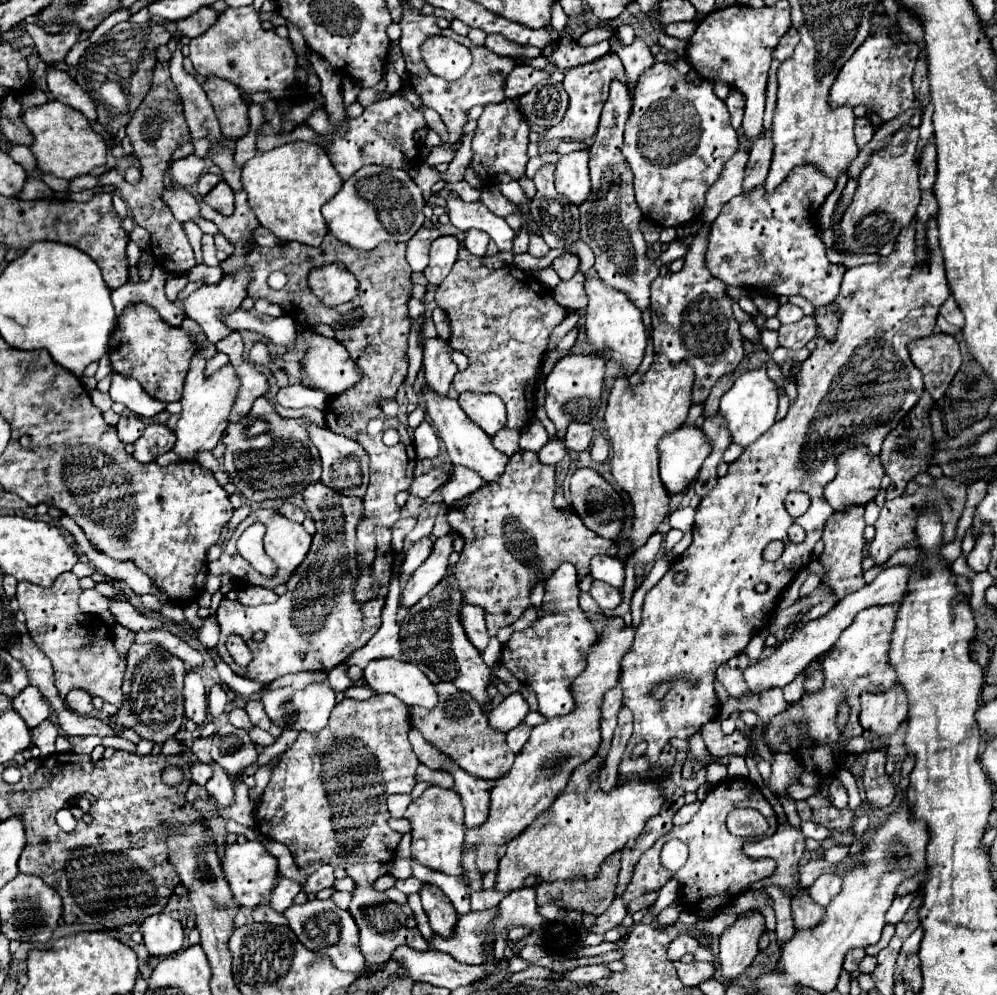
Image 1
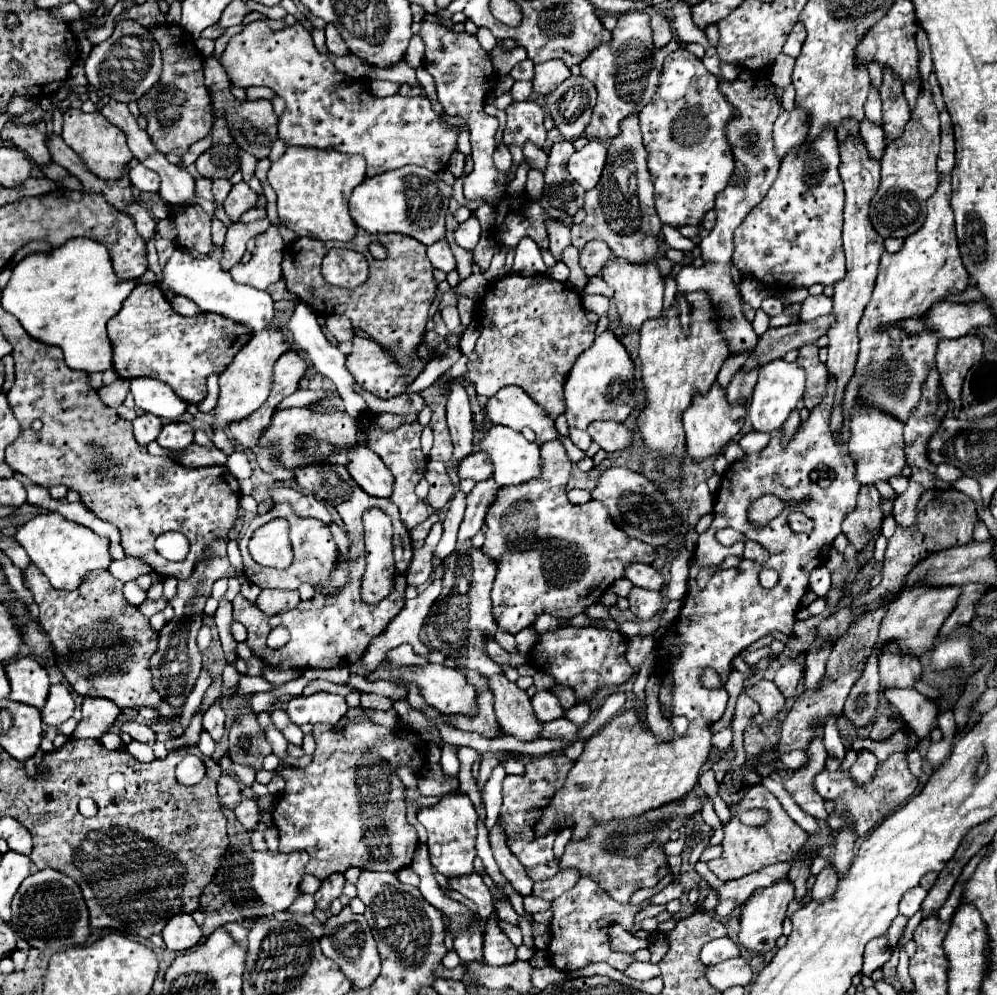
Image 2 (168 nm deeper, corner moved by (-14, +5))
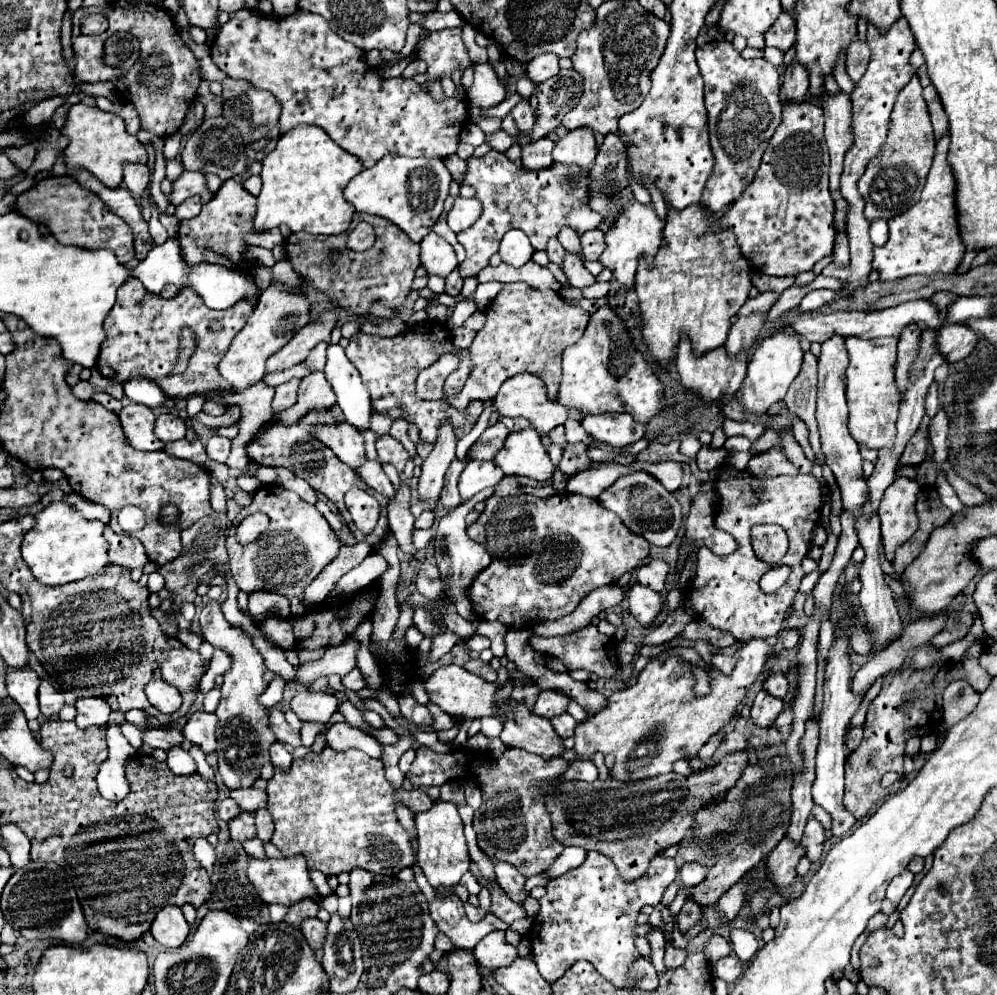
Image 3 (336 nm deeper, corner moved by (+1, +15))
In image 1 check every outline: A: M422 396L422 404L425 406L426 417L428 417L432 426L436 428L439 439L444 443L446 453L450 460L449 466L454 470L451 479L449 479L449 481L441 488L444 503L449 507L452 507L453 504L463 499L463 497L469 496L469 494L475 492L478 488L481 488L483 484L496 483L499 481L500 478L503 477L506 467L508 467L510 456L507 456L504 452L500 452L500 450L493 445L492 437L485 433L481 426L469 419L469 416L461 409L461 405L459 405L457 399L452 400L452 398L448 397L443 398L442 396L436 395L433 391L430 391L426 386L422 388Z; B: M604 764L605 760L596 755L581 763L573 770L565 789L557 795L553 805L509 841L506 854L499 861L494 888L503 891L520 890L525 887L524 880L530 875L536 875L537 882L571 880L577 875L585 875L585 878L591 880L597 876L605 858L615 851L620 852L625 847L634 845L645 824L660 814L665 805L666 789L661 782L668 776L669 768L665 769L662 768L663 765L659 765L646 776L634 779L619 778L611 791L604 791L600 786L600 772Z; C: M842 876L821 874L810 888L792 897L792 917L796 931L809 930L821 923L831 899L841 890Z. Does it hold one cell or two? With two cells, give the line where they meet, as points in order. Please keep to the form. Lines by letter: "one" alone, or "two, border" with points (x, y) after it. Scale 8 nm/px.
A: two, border (451, 466), (458, 464), (466, 467), (474, 471), (485, 482)
B: one
C: two, border (806, 890), (814, 900), (825, 907)

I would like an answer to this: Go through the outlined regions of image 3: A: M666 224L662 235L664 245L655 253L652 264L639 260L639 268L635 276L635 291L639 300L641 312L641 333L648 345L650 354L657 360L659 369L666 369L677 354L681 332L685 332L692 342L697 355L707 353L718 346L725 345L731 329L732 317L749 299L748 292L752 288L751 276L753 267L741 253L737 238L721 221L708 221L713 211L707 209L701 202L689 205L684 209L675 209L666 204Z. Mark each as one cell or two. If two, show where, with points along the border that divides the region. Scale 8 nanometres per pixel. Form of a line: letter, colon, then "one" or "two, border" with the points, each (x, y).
A: one

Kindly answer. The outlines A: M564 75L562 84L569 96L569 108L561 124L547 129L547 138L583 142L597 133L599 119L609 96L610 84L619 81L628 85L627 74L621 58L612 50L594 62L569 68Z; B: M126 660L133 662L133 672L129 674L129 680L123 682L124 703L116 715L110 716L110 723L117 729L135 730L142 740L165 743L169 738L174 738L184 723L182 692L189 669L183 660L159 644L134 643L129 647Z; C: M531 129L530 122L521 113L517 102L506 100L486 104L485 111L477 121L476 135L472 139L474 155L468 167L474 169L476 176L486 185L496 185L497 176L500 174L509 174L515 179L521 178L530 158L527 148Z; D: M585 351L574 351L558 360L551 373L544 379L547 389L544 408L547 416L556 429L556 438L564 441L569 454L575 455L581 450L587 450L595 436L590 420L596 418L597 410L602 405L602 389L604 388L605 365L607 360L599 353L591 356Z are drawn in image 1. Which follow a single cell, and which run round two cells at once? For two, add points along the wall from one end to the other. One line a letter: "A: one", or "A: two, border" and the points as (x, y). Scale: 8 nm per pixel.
A: one
B: one
C: one
D: two, border (589, 423), (574, 420), (567, 427), (564, 440)

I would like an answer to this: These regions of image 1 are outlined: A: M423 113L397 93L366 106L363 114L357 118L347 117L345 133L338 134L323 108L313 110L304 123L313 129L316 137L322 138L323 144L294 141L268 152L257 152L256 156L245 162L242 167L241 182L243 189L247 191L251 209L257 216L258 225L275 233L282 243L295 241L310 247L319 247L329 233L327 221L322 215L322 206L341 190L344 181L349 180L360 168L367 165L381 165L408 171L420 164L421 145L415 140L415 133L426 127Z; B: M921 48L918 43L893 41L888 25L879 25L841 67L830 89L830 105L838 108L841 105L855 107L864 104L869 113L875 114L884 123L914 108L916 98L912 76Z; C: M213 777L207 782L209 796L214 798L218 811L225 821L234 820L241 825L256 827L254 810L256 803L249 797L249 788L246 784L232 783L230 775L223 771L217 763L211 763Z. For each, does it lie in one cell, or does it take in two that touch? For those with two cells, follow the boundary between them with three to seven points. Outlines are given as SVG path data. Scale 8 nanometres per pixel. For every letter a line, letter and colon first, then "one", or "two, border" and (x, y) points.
A: two, border (323, 144), (322, 146), (332, 166), (343, 181)
B: one
C: two, border (235, 782), (231, 805), (226, 809), (218, 807)

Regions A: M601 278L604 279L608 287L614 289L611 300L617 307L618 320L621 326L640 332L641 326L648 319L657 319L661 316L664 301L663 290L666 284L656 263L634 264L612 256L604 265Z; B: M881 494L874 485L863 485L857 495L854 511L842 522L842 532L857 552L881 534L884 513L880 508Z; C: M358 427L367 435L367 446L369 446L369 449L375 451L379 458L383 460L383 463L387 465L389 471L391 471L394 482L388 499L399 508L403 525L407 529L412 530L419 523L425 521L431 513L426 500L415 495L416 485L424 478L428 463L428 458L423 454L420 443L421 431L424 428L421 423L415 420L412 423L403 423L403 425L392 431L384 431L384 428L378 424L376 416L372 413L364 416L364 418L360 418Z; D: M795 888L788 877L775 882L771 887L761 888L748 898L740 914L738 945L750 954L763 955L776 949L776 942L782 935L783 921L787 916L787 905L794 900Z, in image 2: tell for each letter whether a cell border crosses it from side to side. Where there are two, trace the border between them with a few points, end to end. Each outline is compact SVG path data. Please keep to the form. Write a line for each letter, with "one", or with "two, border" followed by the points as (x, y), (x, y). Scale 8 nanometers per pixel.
A: one
B: one
C: one
D: one

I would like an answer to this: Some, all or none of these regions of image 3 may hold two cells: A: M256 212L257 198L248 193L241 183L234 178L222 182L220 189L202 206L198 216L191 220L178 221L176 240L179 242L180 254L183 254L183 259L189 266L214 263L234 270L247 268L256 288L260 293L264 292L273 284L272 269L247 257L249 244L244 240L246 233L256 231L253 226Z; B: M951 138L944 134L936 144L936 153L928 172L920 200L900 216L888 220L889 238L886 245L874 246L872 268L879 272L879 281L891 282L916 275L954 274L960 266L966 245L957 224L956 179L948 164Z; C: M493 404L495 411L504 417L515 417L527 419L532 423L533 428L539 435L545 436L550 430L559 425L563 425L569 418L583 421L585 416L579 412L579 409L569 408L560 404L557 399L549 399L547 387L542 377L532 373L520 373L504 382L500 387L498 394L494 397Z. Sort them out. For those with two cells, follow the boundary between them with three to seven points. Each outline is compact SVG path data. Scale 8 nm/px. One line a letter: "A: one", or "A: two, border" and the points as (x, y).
A: one
B: one
C: one

